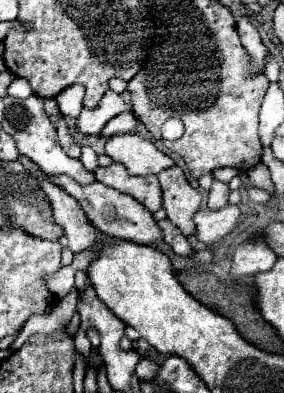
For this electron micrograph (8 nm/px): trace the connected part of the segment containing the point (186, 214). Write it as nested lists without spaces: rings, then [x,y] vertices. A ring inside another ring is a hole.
[[[171,166],[157,176],[163,190],[163,208],[167,210],[167,218],[177,224],[185,236],[195,234],[193,214],[201,206],[201,194],[187,182],[179,166]]]

